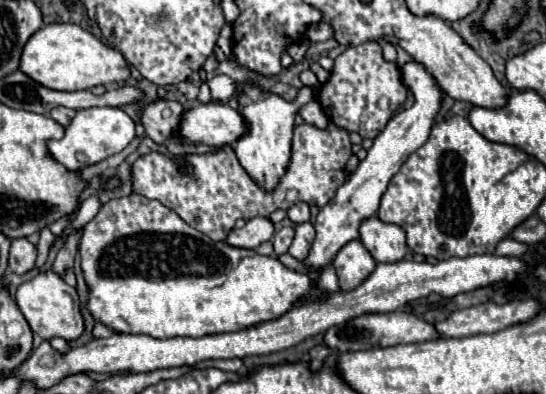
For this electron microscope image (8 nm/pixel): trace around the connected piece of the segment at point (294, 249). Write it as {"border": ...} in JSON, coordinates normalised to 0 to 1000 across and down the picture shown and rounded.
{"border":[[[560,561],[560,566],[542,571],[538,586],[542,586],[542,596],[538,596],[538,612],[535,612],[527,642],[531,642],[535,652],[542,652],[546,662],[553,662],[553,657],[564,647],[568,622],[571,622],[571,612],[575,612],[575,596],[579,596],[579,591],[575,591],[575,571],[571,571],[568,561]]]}

